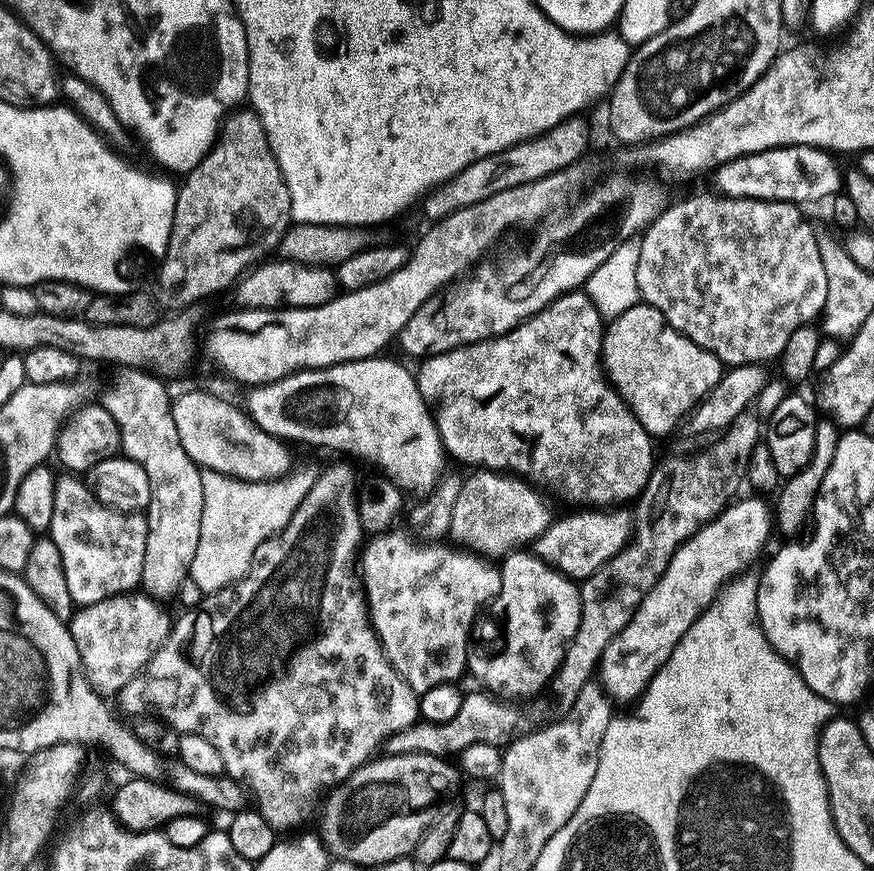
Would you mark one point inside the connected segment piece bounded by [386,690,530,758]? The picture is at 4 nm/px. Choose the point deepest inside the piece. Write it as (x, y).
(482, 718)

